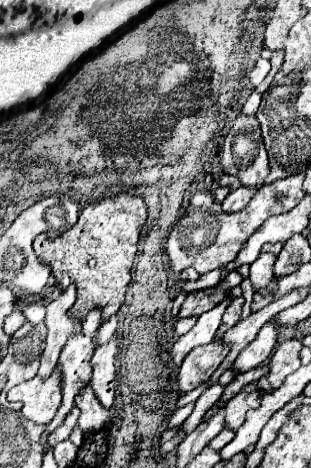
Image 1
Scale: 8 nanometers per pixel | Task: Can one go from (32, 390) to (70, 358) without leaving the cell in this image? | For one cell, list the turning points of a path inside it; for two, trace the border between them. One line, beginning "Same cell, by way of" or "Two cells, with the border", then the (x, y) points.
Two cells, with the border (45, 425), (48, 425), (54, 419), (62, 403), (61, 372), (59, 367), (57, 367)

